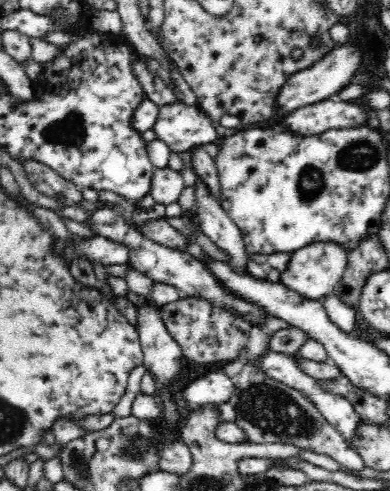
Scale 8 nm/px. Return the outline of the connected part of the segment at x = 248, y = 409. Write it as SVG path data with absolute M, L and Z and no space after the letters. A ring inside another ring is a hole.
M250 358L234 379L234 394L226 403L216 404L224 423L240 427L253 443L284 443L298 450L307 450L330 456L344 471L362 471L365 468L361 456L326 420L320 410L300 390L270 378Z

